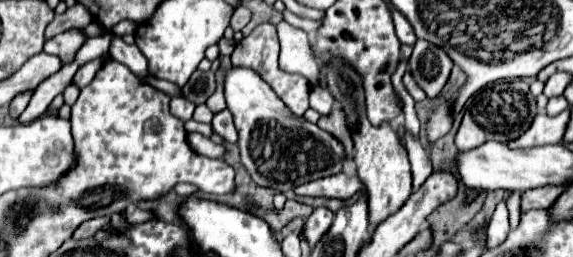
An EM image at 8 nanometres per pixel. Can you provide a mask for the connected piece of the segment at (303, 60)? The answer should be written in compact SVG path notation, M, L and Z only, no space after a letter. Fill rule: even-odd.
M282 21L276 25L280 37L280 65L290 73L304 75L312 85L318 85L318 65L314 65L314 57L310 53L310 41L306 31L292 27Z

